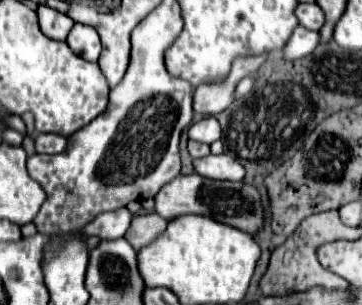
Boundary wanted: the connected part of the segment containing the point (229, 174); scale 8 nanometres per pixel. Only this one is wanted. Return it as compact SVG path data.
M209 154L201 160L195 160L195 172L213 180L243 180L245 168L229 154Z

